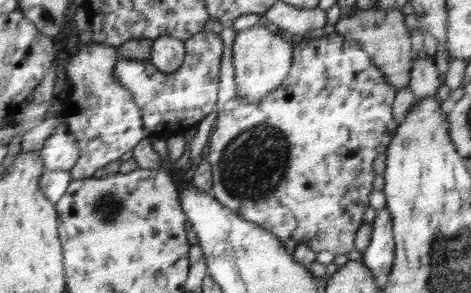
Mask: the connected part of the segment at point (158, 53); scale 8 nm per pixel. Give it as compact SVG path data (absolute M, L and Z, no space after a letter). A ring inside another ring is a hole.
M163 36L155 39L151 48L150 62L165 74L174 74L184 62L184 42Z

